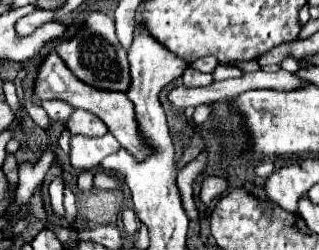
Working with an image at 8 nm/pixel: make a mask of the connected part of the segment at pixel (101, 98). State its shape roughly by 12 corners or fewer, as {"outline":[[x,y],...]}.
{"outline":[[51,51],[33,85],[37,103],[59,99],[97,115],[137,161],[137,135],[125,93],[83,85]]}

